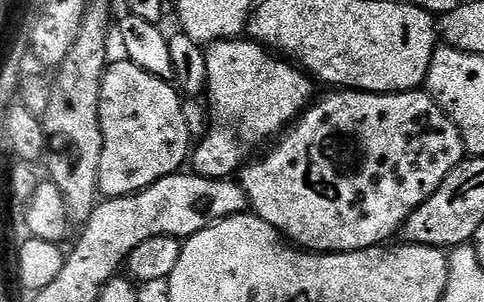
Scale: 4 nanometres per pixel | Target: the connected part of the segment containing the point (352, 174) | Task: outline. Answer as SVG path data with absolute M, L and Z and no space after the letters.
M336 89L325 99L317 98L309 106L308 110L287 128L279 136L276 148L269 155L264 155L261 159L245 162L238 172L238 182L240 188L246 193L248 206L255 215L262 221L266 221L284 236L285 240L291 241L297 248L309 253L339 253L341 251L365 251L371 247L379 247L387 244L392 234L399 232L404 226L404 222L429 199L446 181L446 177L459 163L464 162L466 152L464 142L450 117L439 105L434 102L427 90L417 89L415 91L403 91L397 95L375 95L369 91L350 91L347 89Z

